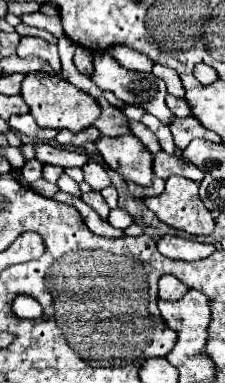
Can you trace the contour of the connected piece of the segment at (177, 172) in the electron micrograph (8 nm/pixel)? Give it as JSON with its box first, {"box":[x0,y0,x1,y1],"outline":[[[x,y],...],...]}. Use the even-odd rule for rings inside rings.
{"box":[153,150,203,182],"outline":[[[159,150],[153,156],[153,172],[155,172],[155,176],[159,176],[163,180],[167,180],[169,176],[185,176],[195,182],[203,180],[203,172],[195,164],[191,164],[185,158],[179,158],[175,154],[167,154],[163,150]]]}

